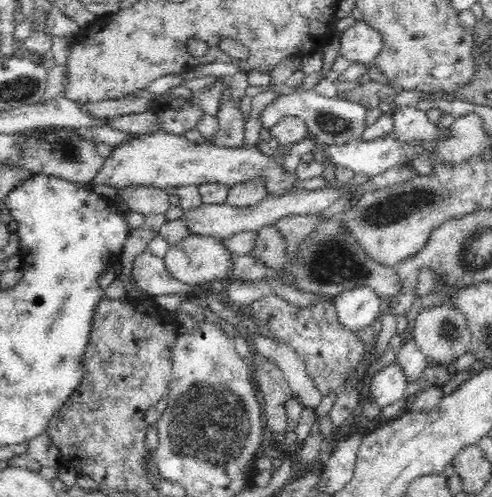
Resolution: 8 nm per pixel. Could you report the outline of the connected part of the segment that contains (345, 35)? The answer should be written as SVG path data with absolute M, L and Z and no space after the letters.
M359 17L358 22L340 31L339 53L350 62L371 66L383 47L383 38L375 28Z

